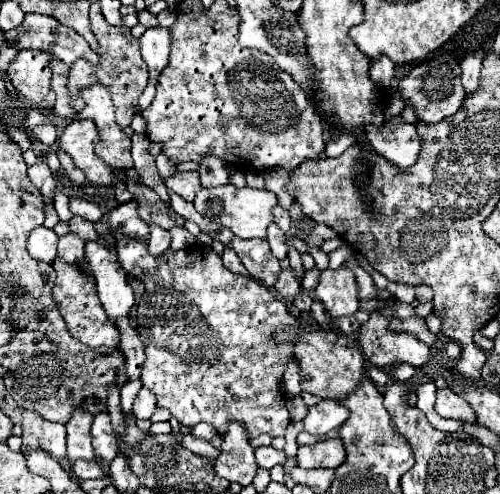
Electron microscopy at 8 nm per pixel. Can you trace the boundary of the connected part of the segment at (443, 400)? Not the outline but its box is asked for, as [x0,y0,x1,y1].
[435,389,477,421]

